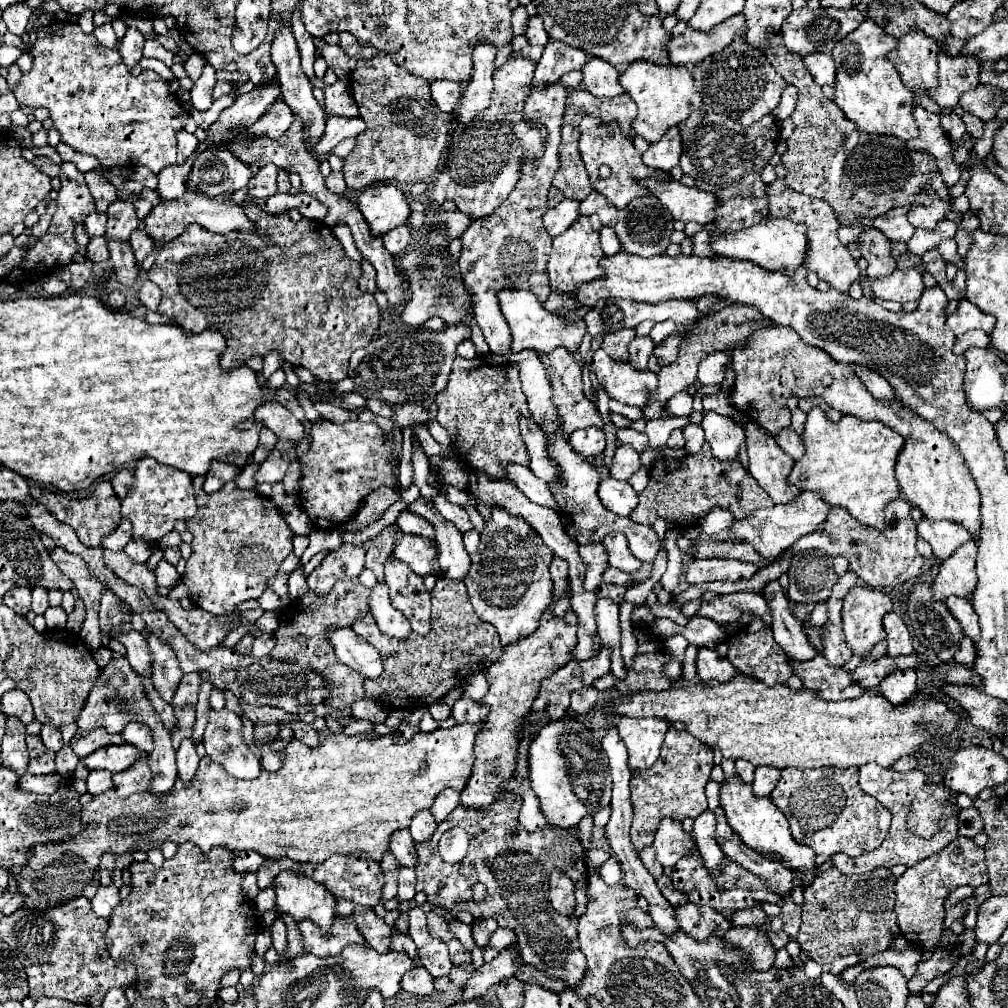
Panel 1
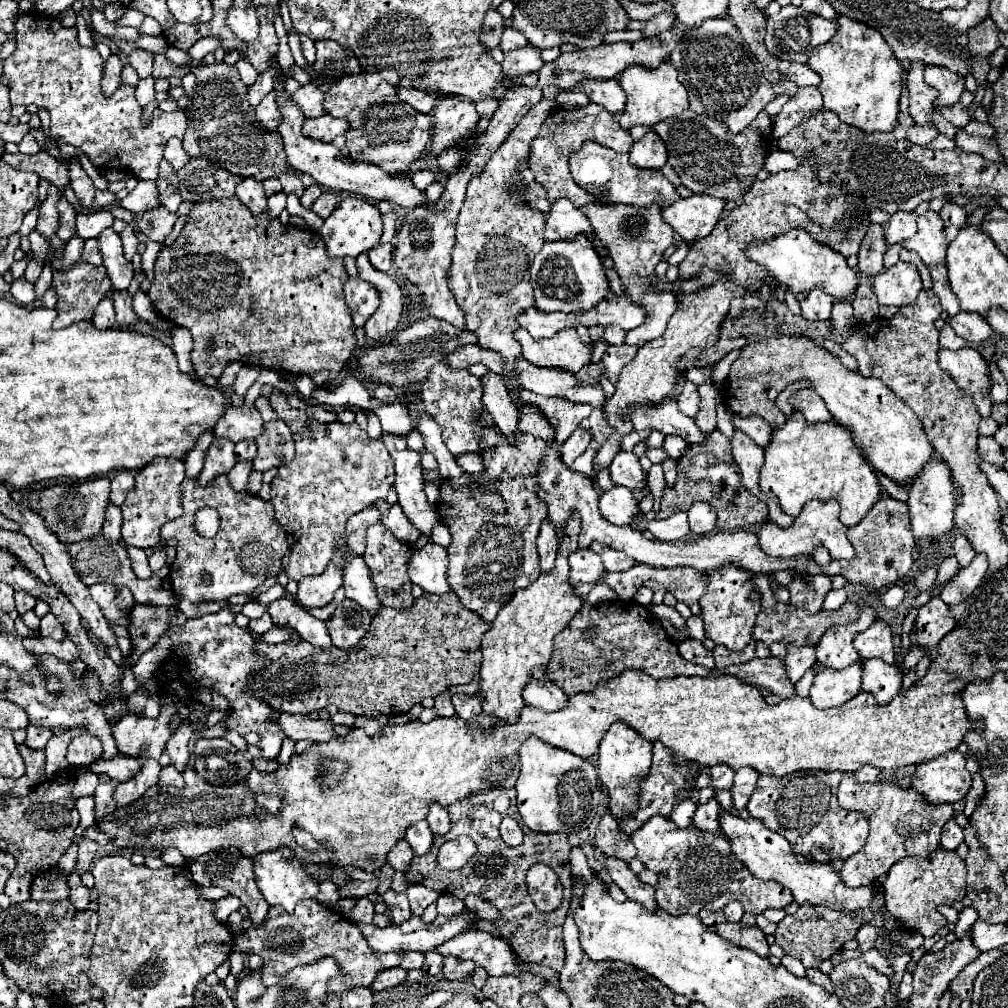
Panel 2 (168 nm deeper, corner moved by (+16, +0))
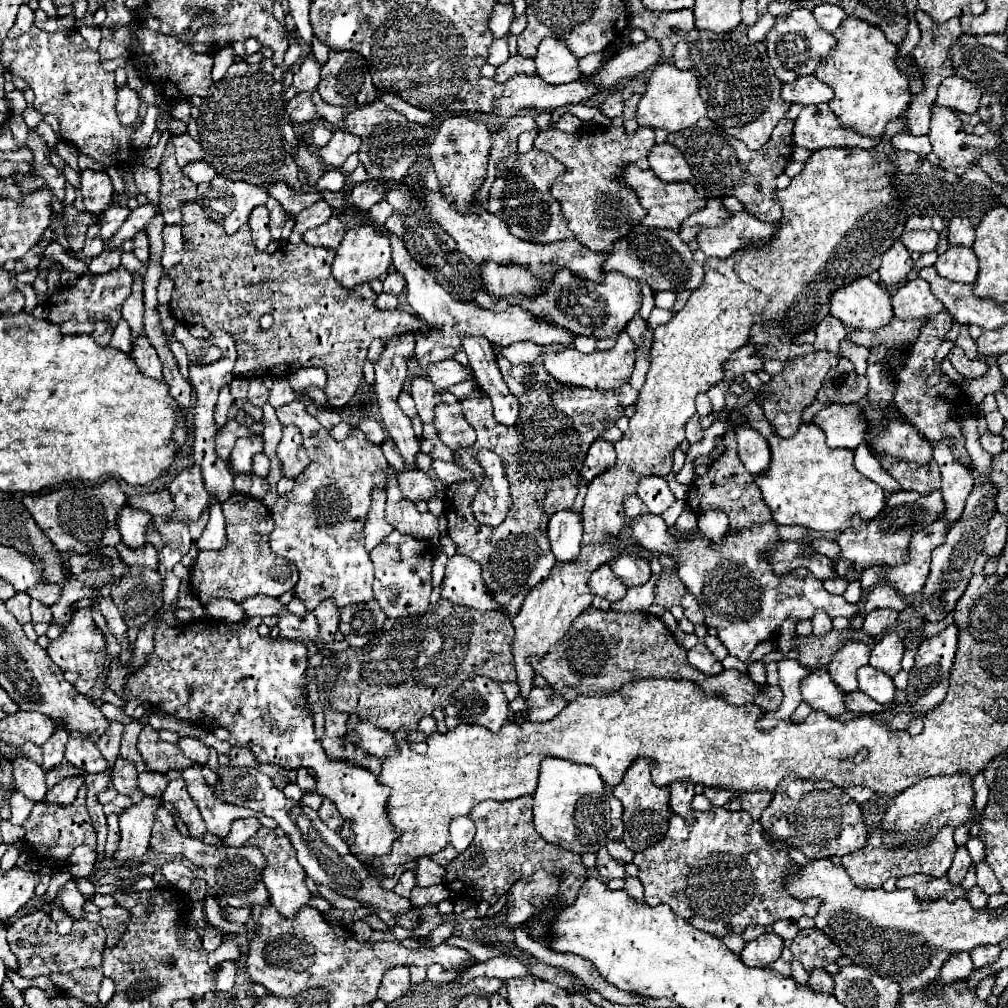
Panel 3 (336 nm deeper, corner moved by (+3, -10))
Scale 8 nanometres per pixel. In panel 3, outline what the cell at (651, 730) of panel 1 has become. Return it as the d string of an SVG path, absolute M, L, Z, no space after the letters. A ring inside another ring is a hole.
M637 758L625 772L623 780L613 788L613 796L617 796L623 802L623 822L625 822L623 840L627 844L627 848L633 852L639 852L639 850L645 850L645 848L657 844L665 836L667 824L671 818L669 788L655 786L651 782L651 770L653 770L653 760Z

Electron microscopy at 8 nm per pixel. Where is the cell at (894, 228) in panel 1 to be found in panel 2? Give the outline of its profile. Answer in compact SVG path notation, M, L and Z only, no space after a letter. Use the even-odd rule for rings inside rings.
M896 212L892 218L882 224L884 238L888 244L898 244L906 238L912 238L916 234L916 214L914 212Z

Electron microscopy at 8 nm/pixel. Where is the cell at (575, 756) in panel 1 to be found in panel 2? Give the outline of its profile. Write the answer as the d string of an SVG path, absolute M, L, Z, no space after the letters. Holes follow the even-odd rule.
M530 736L520 746L520 764L522 770L516 782L518 812L530 830L542 834L582 832L600 816L600 810L606 810L608 794L602 786L598 788L598 774L590 760Z

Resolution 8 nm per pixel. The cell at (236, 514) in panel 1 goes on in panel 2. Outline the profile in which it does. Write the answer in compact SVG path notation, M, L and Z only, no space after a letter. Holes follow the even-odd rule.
M228 476L214 478L208 486L200 486L196 478L184 478L182 482L182 504L184 514L162 526L162 536L178 540L176 560L170 566L170 584L176 598L190 602L200 600L228 600L232 594L252 594L266 578L278 576L282 570L282 558L288 552L284 528L276 522L272 504L248 494L236 492ZM210 506L220 514L220 532L216 538L200 538L194 530L196 510ZM204 572L212 576L212 582L204 582Z

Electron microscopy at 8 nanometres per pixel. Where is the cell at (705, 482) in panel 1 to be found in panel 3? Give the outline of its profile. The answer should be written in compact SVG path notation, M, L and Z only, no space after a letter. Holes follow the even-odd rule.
M727 430L723 436L726 450L709 466L709 472L703 476L697 476L687 490L687 506L697 514L705 514L711 508L719 508L729 516L729 530L733 532L741 532L741 530L749 530L753 526L761 526L773 520L773 516L769 516L769 508L765 506L765 502L761 500L761 490L755 484L755 478L749 476L749 472L745 470L745 466L741 464L739 456L737 456L737 441L735 438L735 430Z

